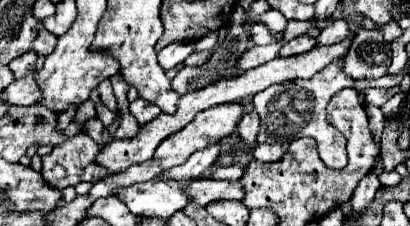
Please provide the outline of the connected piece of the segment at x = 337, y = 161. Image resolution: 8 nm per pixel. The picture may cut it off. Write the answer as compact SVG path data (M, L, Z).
M338 58L330 62L322 72L314 74L308 80L292 80L288 84L274 84L274 88L266 88L258 94L254 94L254 106L264 106L264 122L258 132L258 144L266 142L292 142L304 136L314 138L320 144L320 158L328 168L340 170L346 166L346 138L324 120L326 106L330 98L344 90L344 88L354 88L354 80L342 72L342 60Z

